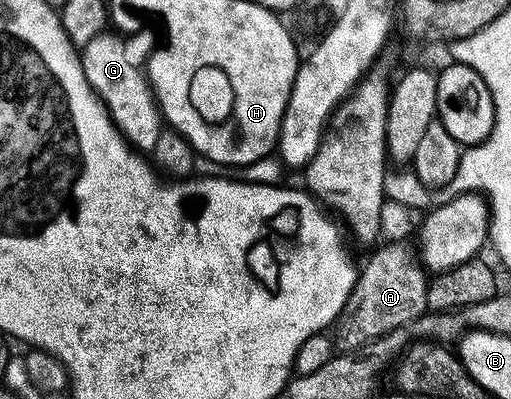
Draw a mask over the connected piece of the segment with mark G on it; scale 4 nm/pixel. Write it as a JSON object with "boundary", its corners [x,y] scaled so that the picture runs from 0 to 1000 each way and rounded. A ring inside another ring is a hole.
{"boundary":[[[205,80],[190,90],[182,110],[160,118],[159,143],[174,211],[209,266],[243,346],[270,378],[297,381],[323,328],[323,298],[311,278],[303,231],[295,223],[295,198],[284,173],[303,130],[307,95],[280,83],[241,93],[225,80]]]}

